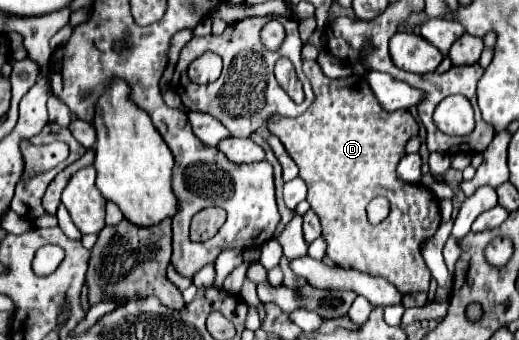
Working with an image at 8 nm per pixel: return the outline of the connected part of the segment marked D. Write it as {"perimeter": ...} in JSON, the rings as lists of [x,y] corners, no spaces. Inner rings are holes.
{"perimeter":[[[304,61],[304,75],[312,85],[314,103],[296,119],[274,115],[266,125],[268,131],[282,141],[288,155],[300,167],[300,177],[308,185],[306,201],[322,223],[322,237],[328,245],[326,255],[336,267],[384,277],[404,295],[414,291],[426,293],[430,285],[430,269],[426,267],[420,253],[420,243],[426,237],[432,237],[440,227],[440,207],[436,203],[438,199],[432,199],[428,187],[420,183],[406,183],[396,175],[396,167],[406,155],[404,147],[408,139],[418,135],[418,123],[410,111],[384,111],[376,103],[376,97],[372,95],[372,89],[362,75],[328,79],[316,61]],[[378,195],[384,195],[390,201],[390,215],[382,223],[372,225],[366,217],[366,205]]]}

